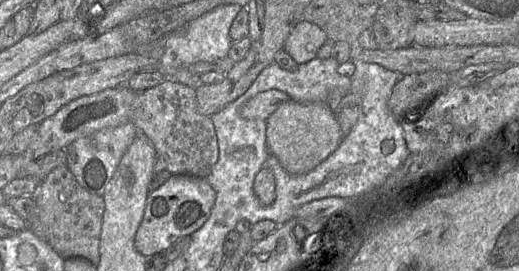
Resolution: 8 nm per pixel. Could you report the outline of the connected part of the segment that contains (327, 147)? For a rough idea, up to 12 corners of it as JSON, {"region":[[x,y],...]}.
{"region":[[282,103],[269,153],[291,175],[314,170],[343,135],[327,103]]}

